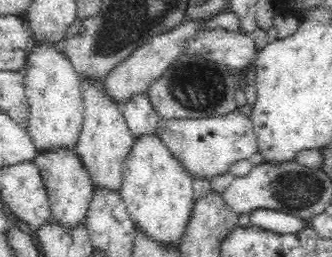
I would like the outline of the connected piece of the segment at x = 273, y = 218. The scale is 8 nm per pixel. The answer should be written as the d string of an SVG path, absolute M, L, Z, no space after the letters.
M272 209L257 210L250 216L252 226L259 227L261 230L275 233L276 235L288 235L300 233L308 226L308 221L296 215L275 211Z

